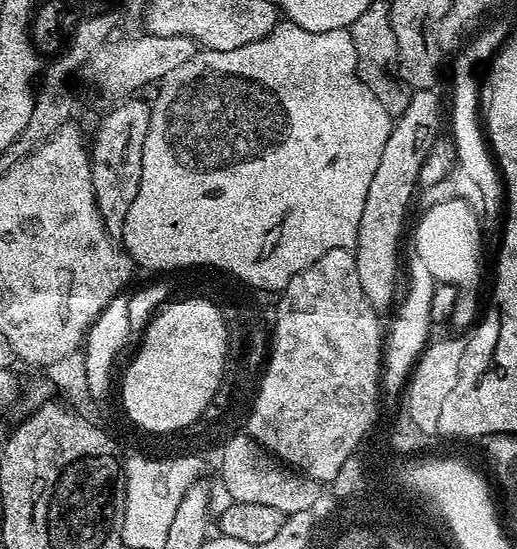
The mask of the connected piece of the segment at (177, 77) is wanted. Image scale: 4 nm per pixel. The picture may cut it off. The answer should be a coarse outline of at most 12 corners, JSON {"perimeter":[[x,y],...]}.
{"perimeter":[[345,28],[157,85],[121,243],[284,286],[392,117]]}

